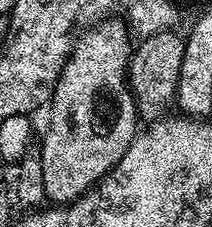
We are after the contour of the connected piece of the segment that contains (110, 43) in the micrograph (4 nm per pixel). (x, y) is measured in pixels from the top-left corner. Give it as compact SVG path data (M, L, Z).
M120 17L111 19L89 26L73 42L72 54L64 62L64 68L50 100L52 120L44 131L44 148L39 148L38 154L44 160L42 165L44 197L52 205L73 203L91 187L97 186L112 167L118 165L118 161L122 161L122 153L130 149L138 134L135 97L129 90L128 83L129 56L134 47L132 43L128 44L130 33L125 20Z

